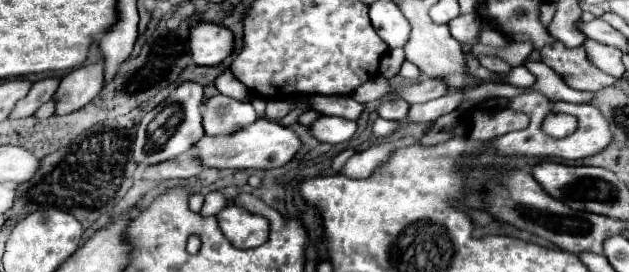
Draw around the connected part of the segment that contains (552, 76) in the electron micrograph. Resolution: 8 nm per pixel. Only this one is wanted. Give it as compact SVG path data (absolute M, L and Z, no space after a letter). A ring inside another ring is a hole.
M524 61L524 65L528 67L528 71L532 71L536 75L536 83L532 87L528 87L526 93L538 91L538 93L550 97L550 101L560 101L562 99L562 101L572 101L572 103L588 103L588 99L592 97L592 93L588 93L588 91L570 89L562 81L562 77L558 73L554 73L542 61Z

